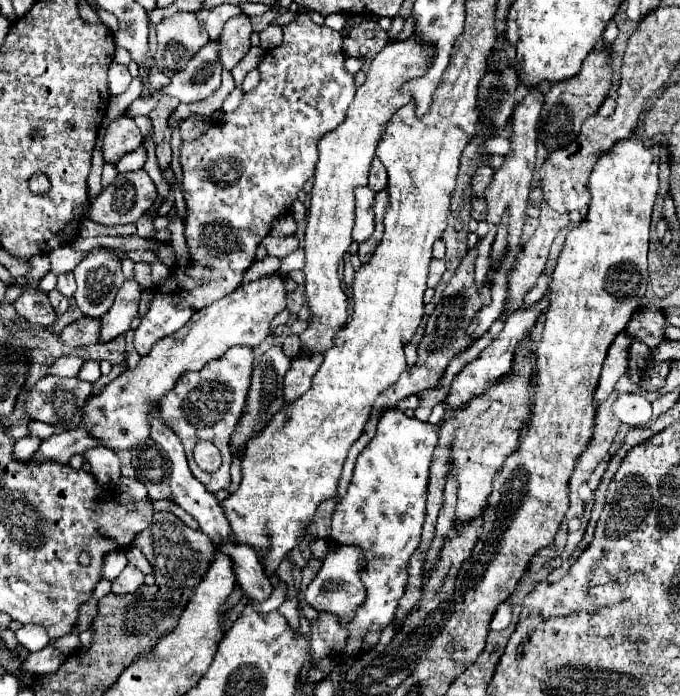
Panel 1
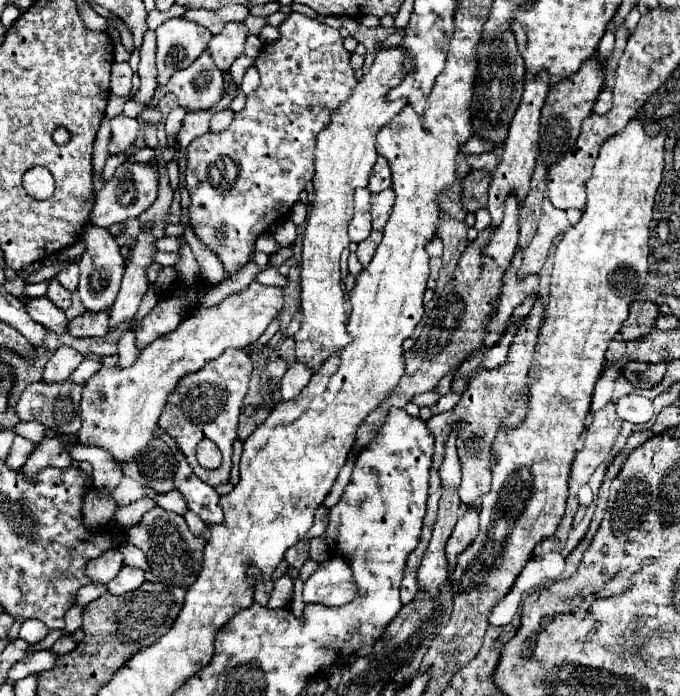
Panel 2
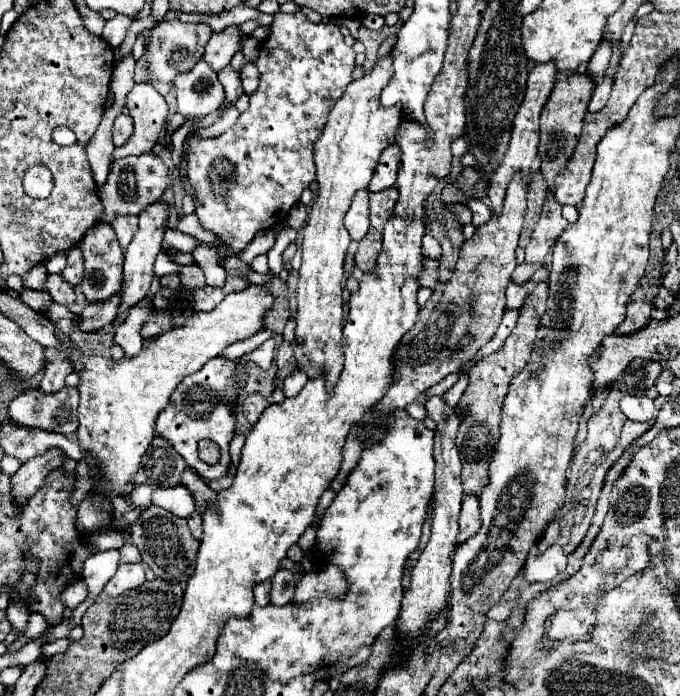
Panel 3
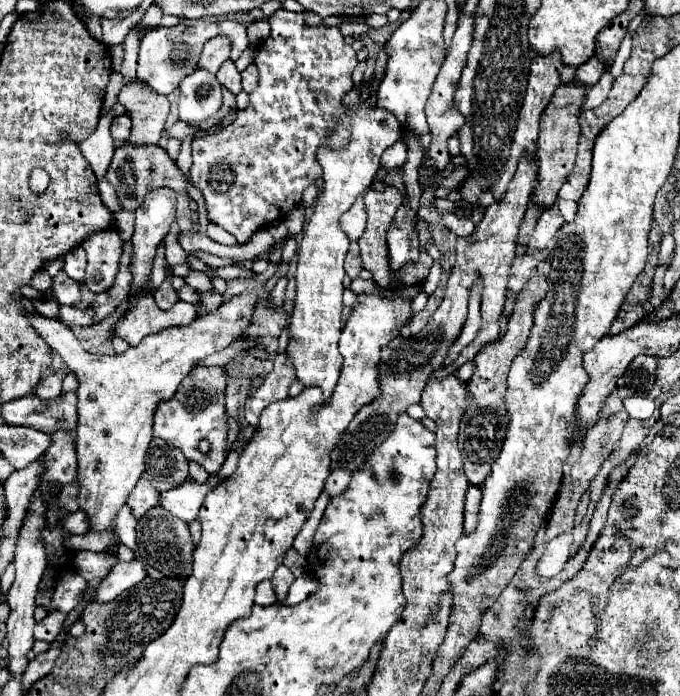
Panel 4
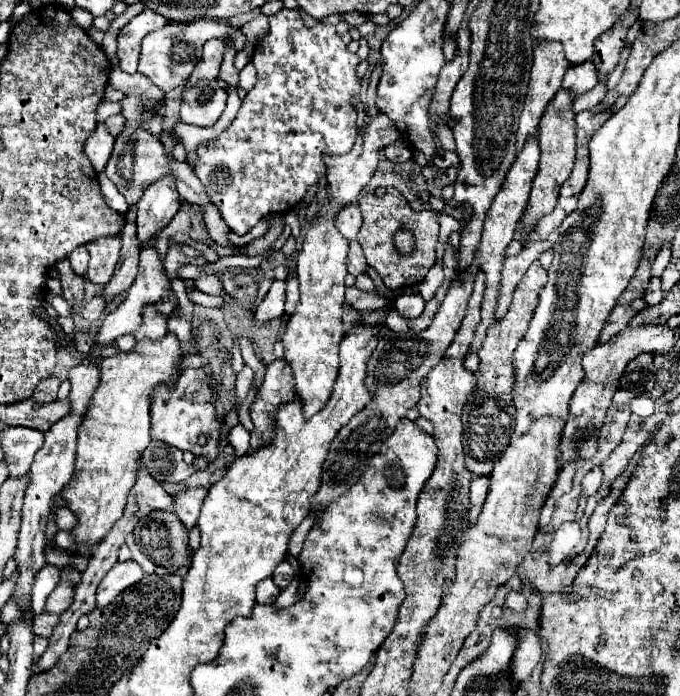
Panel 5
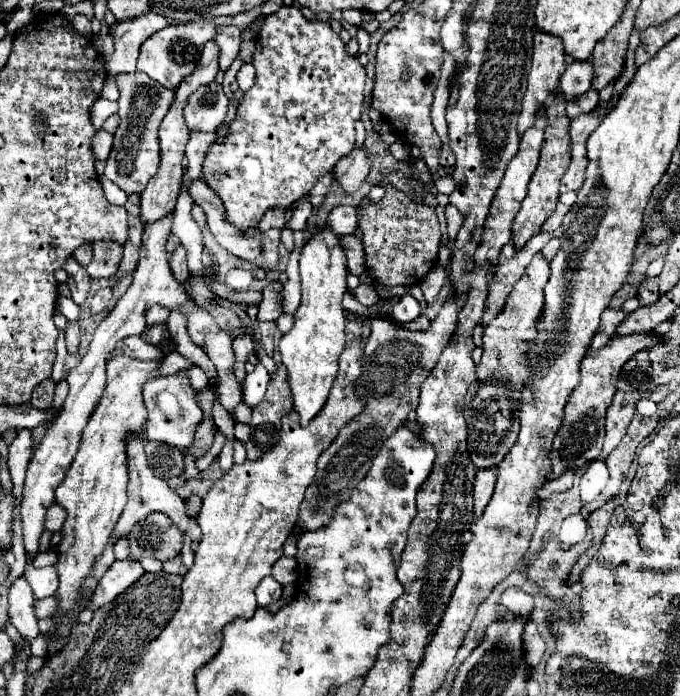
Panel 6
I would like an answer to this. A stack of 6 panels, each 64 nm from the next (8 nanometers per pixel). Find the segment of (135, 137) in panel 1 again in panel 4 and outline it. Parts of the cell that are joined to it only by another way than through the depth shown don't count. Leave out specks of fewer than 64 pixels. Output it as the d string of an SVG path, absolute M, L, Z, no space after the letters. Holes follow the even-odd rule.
M122 114L122 116L116 116L114 122L112 122L112 138L116 142L126 142L128 140L128 134L130 134L130 116L128 114Z

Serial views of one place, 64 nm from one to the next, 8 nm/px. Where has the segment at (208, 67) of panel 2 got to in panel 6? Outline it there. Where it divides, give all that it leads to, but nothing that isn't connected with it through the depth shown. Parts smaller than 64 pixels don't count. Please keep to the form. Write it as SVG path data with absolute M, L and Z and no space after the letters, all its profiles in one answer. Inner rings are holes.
M212 82L200 86L186 102L184 120L188 128L200 132L214 132L226 118L228 98L220 84Z

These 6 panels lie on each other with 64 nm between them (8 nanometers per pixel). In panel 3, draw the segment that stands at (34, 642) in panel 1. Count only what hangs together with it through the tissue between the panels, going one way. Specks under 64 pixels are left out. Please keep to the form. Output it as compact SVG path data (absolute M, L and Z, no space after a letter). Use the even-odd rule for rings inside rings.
M32 614L32 616L30 616L30 626L26 628L26 638L28 638L28 640L40 638L40 636L46 632L46 628L48 628L48 624L46 624L44 616L42 616L42 614Z

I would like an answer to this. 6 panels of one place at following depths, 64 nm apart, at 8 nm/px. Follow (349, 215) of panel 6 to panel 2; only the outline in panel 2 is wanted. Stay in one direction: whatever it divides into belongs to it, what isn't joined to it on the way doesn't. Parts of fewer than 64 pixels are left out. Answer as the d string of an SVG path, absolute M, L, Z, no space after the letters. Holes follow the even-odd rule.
M358 188L354 194L354 218L350 222L350 240L352 242L362 242L370 236L372 232L372 218L370 218L370 190L368 188Z

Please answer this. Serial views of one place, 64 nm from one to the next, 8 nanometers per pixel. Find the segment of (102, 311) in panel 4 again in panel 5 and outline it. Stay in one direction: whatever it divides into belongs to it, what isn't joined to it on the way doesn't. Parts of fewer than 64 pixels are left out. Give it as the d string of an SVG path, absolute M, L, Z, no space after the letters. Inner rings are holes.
M134 206L126 214L126 226L122 230L122 250L120 250L120 260L116 266L116 272L110 280L110 284L102 290L102 298L106 304L110 304L118 294L126 292L138 272L138 238L136 238L136 224L134 224Z

